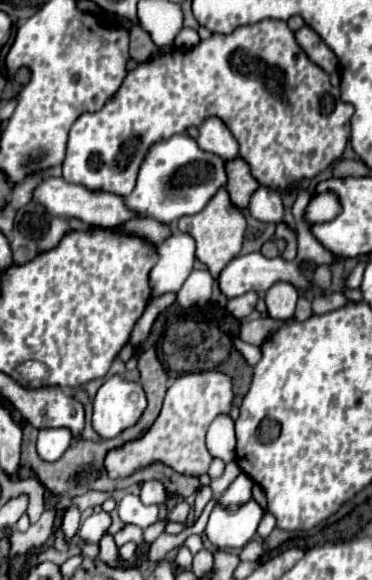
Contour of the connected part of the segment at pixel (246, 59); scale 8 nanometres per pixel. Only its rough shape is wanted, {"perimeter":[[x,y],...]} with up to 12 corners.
{"perimeter":[[282,20],[130,70],[70,128],[66,182],[128,196],[216,116],[270,190],[344,152],[354,108]]}

